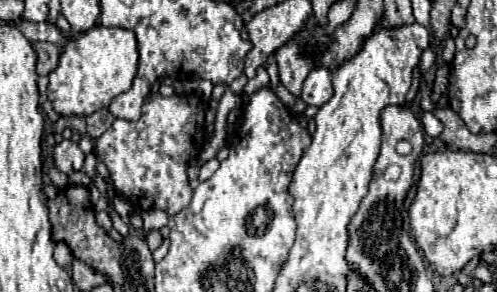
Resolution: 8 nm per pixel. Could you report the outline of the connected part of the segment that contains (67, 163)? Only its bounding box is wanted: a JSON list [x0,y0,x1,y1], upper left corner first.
[53,140,85,174]

